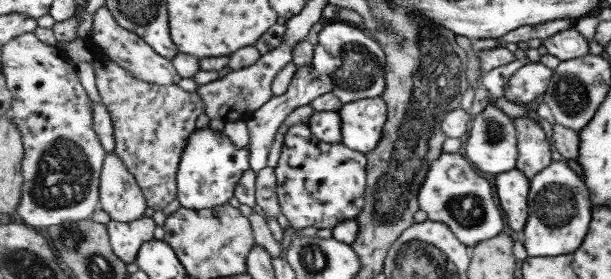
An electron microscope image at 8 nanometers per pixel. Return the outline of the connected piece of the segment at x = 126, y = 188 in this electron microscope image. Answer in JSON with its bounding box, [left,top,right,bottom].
[100,151,149,222]

